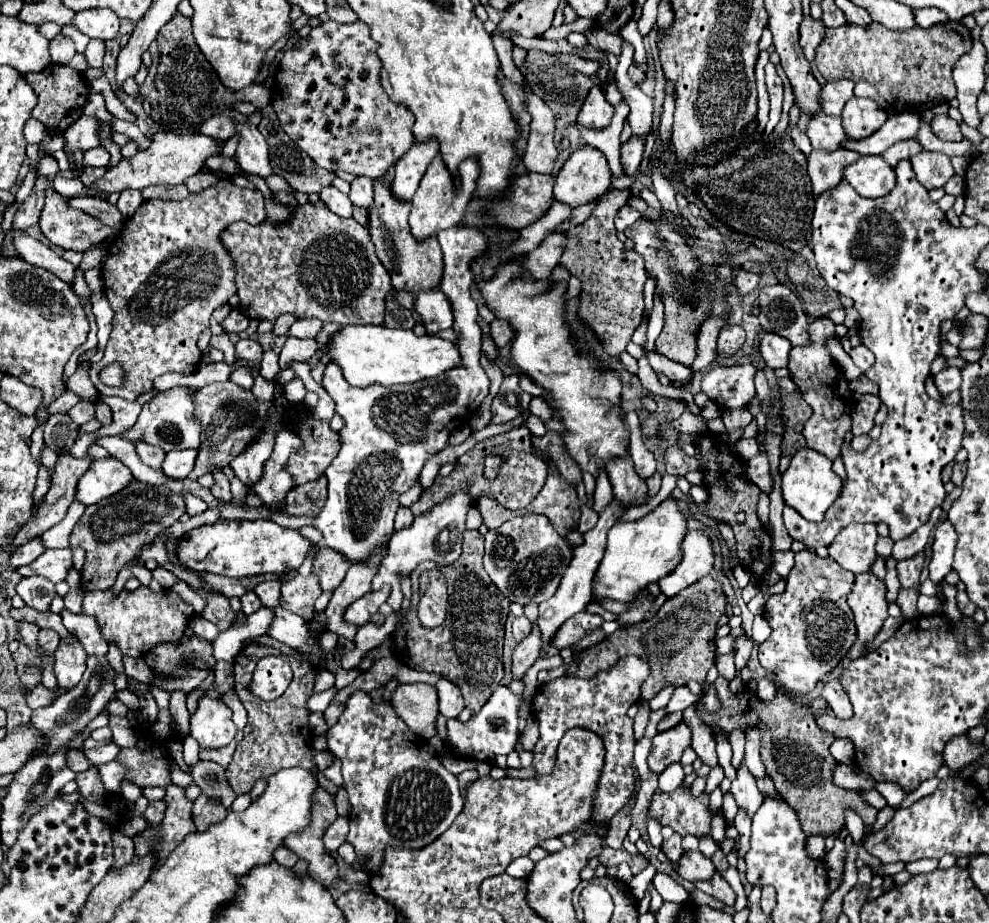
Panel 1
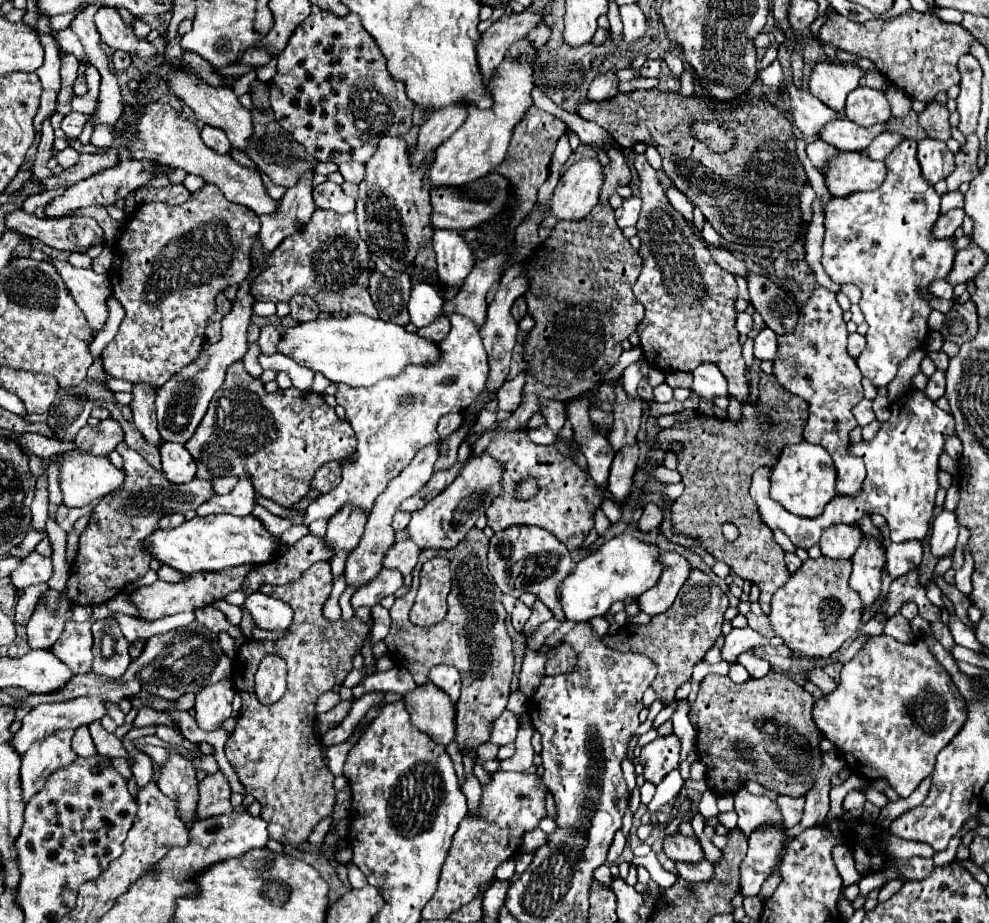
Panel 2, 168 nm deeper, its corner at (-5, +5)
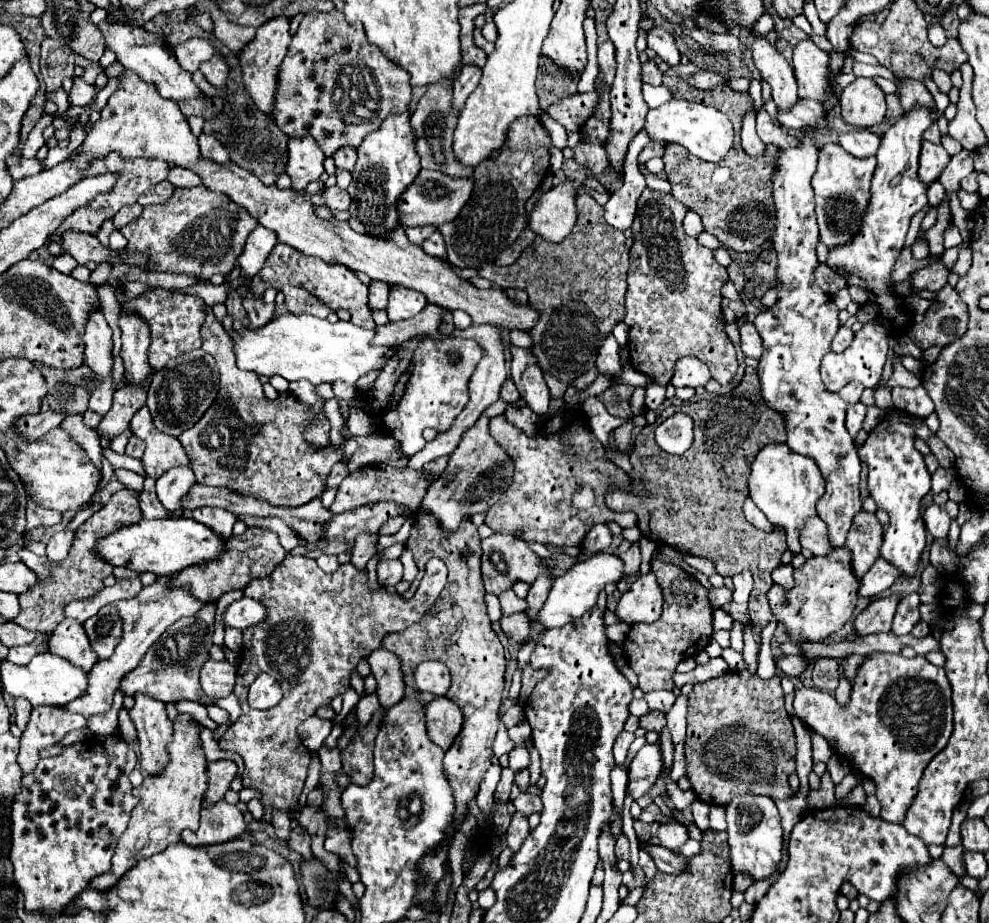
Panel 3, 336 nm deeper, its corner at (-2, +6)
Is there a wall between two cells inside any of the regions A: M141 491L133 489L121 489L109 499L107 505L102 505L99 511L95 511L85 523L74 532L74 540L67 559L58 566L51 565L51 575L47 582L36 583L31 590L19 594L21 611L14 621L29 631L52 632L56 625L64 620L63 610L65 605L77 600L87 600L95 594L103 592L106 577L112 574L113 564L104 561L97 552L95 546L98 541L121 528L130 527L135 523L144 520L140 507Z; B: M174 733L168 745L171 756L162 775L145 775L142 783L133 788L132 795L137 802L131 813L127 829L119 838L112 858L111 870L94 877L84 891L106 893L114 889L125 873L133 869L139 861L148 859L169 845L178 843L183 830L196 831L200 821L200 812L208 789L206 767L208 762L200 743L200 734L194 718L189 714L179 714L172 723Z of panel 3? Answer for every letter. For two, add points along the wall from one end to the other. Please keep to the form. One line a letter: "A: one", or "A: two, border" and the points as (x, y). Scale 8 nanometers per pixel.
A: one
B: one

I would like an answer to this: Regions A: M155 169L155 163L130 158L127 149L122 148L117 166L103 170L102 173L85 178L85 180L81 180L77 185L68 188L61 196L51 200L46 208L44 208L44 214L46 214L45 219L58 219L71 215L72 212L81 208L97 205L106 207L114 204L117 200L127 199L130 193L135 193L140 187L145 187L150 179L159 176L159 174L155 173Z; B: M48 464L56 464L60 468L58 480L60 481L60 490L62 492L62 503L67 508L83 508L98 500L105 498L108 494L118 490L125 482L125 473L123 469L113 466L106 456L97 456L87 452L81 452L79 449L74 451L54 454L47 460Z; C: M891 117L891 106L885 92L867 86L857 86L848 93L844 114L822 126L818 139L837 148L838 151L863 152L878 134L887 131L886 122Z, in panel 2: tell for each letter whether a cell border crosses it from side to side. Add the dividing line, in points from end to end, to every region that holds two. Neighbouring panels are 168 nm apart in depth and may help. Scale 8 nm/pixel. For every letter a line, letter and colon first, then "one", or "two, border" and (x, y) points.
A: one
B: one
C: two, border (843, 115), (864, 127), (875, 123), (885, 123)

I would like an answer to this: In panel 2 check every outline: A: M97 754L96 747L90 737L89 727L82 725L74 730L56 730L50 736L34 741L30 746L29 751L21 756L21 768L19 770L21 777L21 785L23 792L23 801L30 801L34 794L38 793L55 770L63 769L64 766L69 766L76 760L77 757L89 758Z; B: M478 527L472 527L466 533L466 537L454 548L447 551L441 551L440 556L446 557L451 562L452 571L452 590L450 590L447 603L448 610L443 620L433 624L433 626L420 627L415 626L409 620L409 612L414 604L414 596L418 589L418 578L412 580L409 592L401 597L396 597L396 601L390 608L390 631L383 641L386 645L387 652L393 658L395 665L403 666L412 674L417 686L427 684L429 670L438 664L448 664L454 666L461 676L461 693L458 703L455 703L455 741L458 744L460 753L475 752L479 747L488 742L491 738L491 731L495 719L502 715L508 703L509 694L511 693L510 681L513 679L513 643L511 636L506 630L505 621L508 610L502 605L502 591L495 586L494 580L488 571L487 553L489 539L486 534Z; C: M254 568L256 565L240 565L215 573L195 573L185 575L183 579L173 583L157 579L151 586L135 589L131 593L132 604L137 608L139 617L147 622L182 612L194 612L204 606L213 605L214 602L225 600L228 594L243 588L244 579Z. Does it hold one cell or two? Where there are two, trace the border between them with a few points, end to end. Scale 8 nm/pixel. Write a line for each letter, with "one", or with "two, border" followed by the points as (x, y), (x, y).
A: two, border (75, 731), (70, 740), (70, 747), (77, 756)
B: one
C: one

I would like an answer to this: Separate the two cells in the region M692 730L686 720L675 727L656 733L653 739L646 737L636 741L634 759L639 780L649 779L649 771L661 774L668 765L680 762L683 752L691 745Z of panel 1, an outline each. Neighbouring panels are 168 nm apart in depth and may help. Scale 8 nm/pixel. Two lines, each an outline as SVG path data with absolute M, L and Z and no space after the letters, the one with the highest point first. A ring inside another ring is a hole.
M682 720L675 727L656 733L652 740L648 768L661 774L671 763L680 762L683 752L691 745L692 730L686 720Z
M643 737L639 741L636 741L634 747L634 759L638 772L639 780L642 782L649 779L649 768L648 768L648 756L650 755L651 748L653 746L653 740Z

